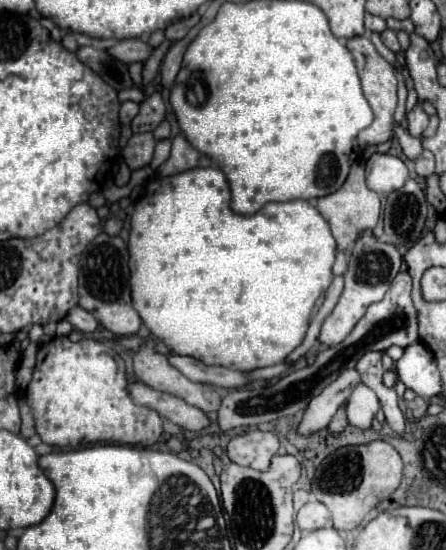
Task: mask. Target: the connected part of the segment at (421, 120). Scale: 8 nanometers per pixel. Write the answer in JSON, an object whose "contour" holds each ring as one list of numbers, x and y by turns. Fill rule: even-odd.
{"contour":[[417,101,417,105,413,107,413,111,409,113,409,133,413,137,421,137,421,133,425,131,425,127,429,125,429,115,423,111,421,101]]}

